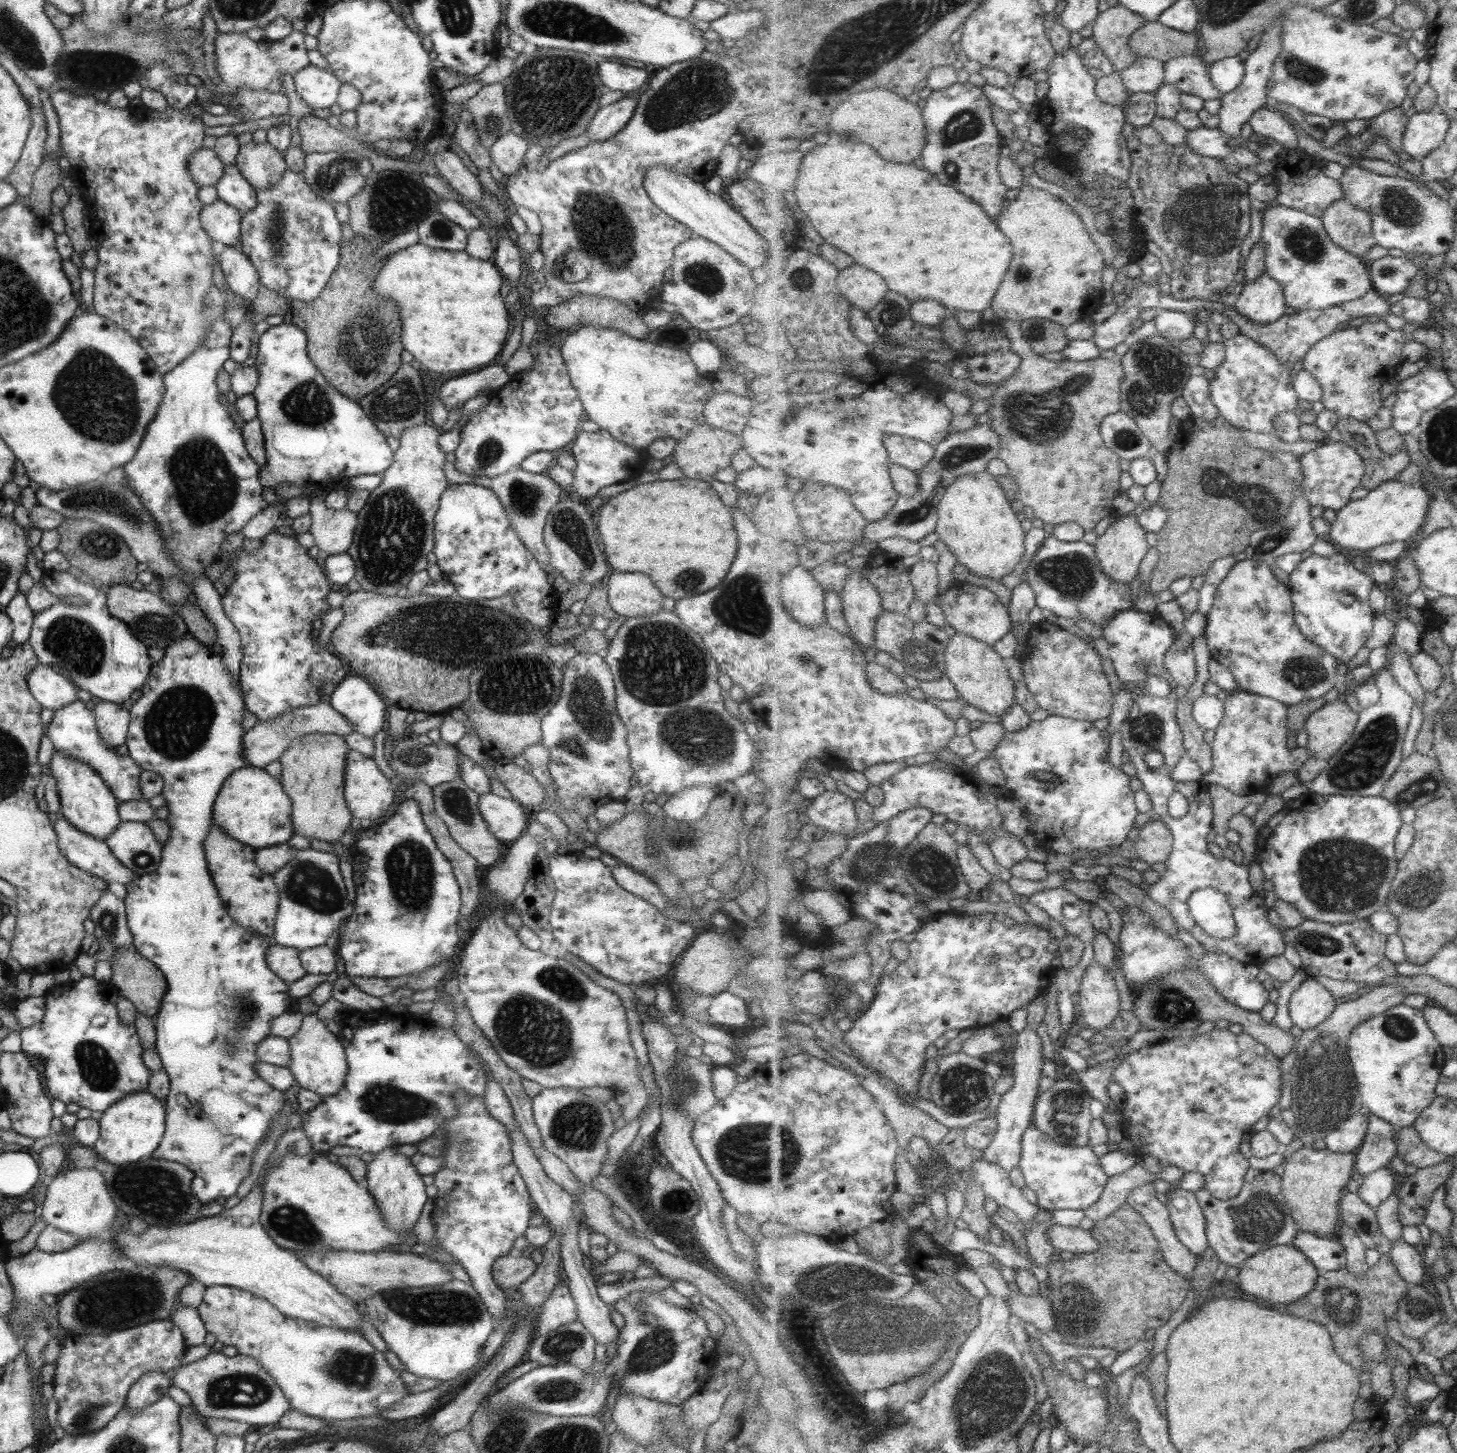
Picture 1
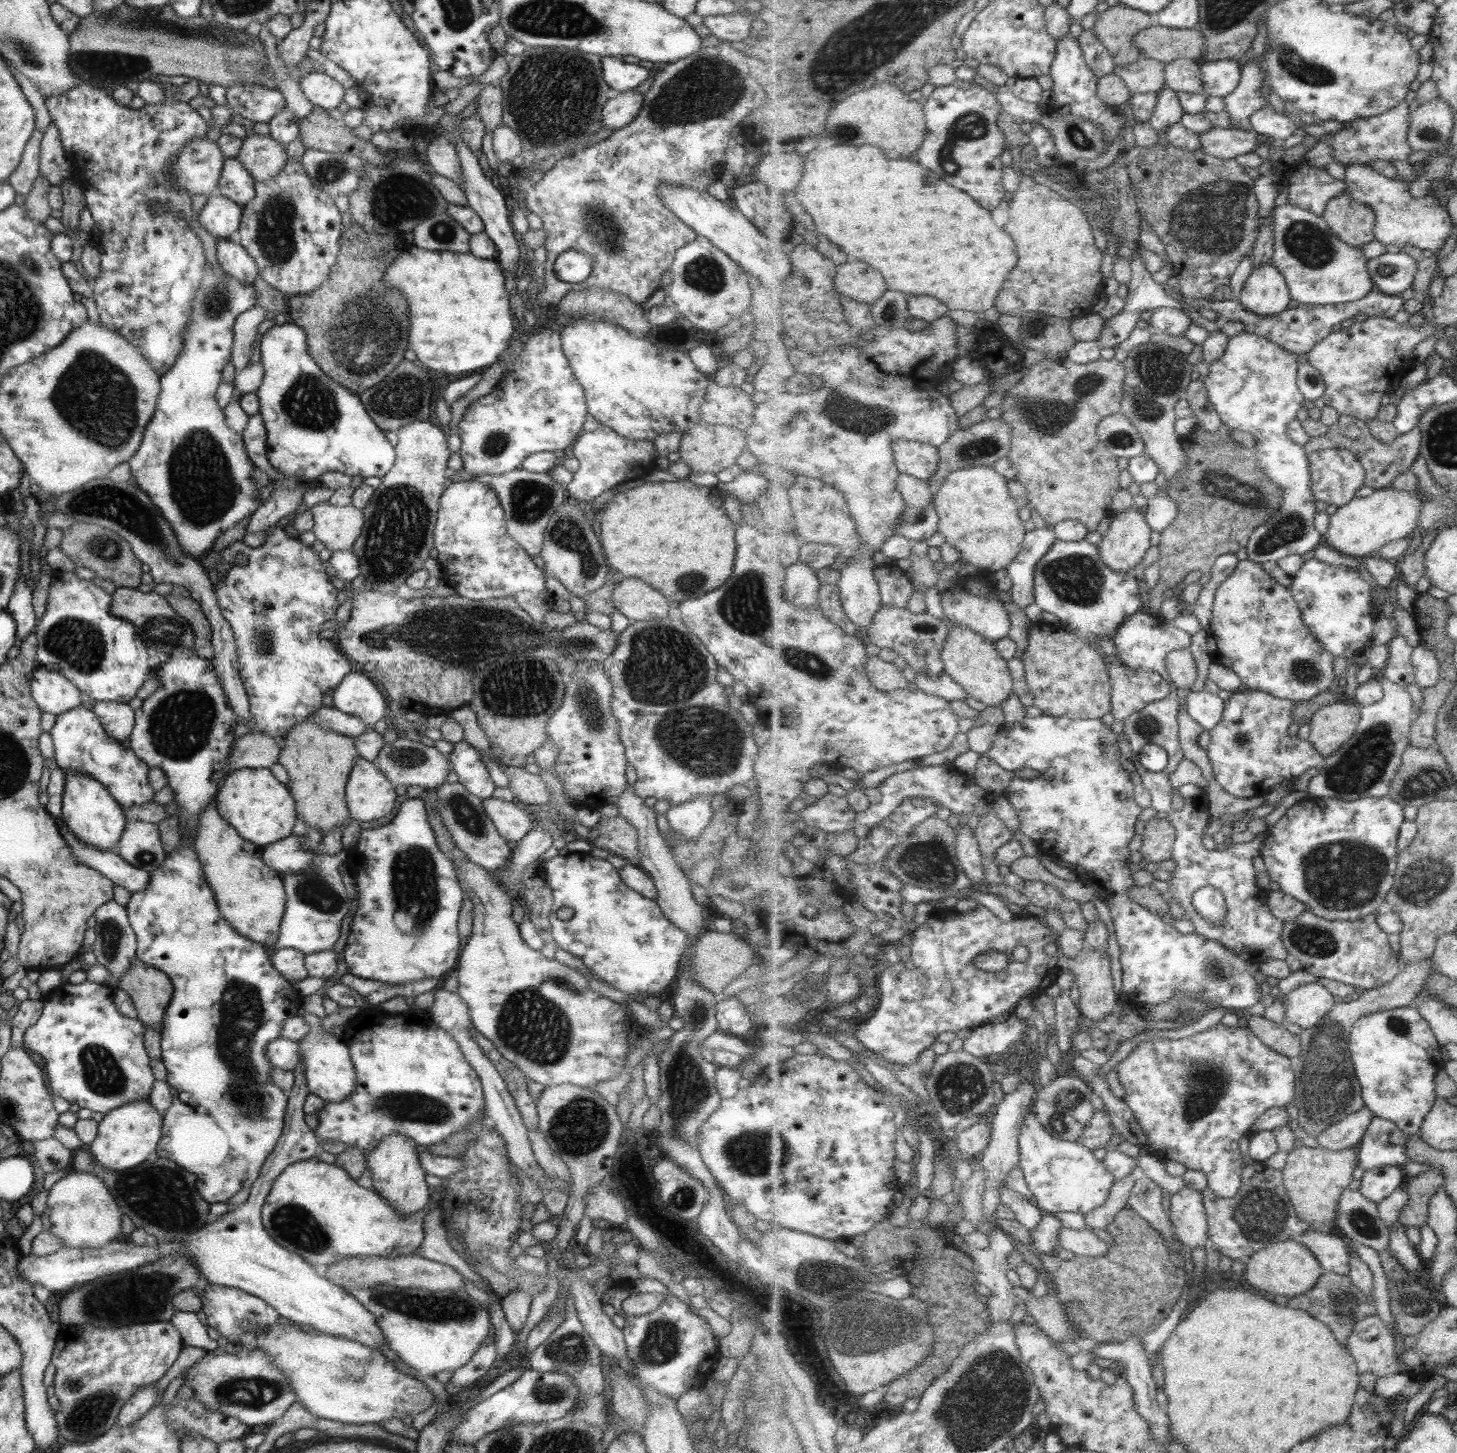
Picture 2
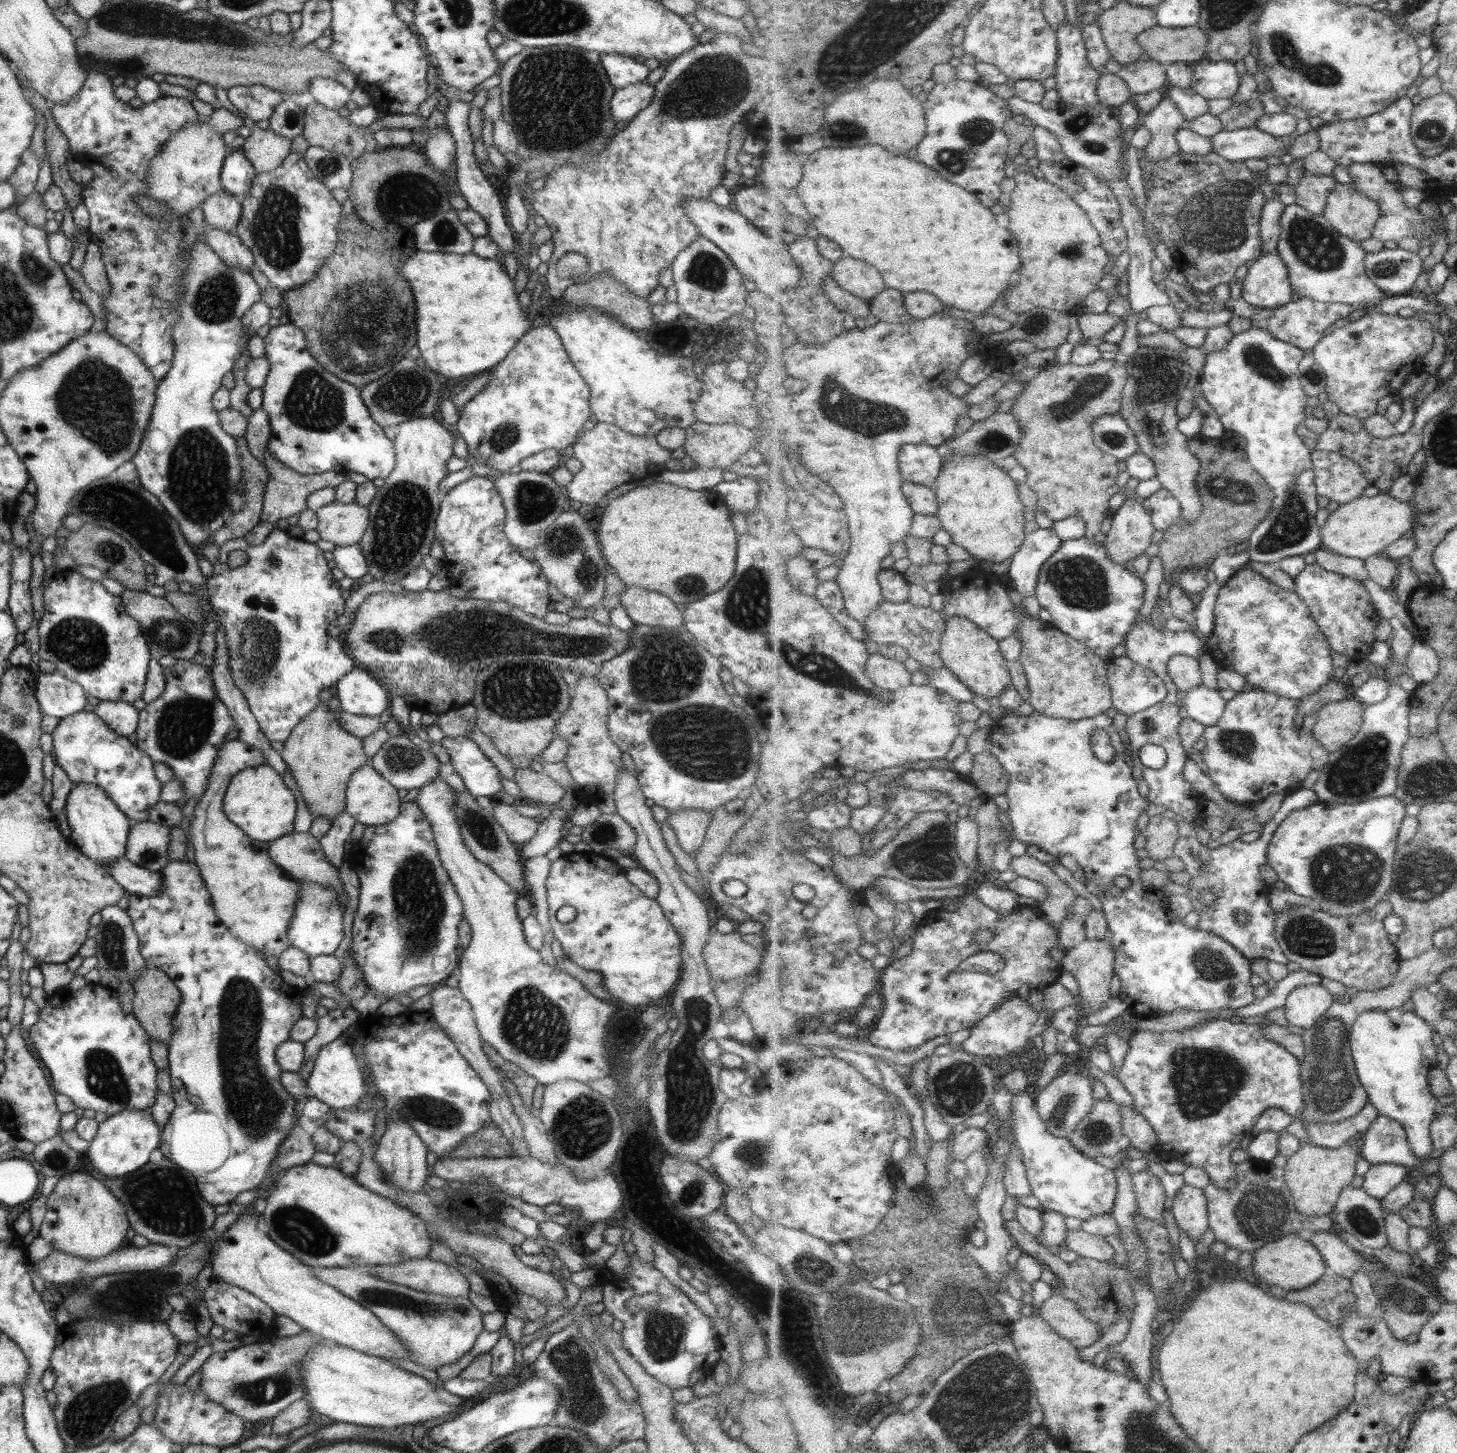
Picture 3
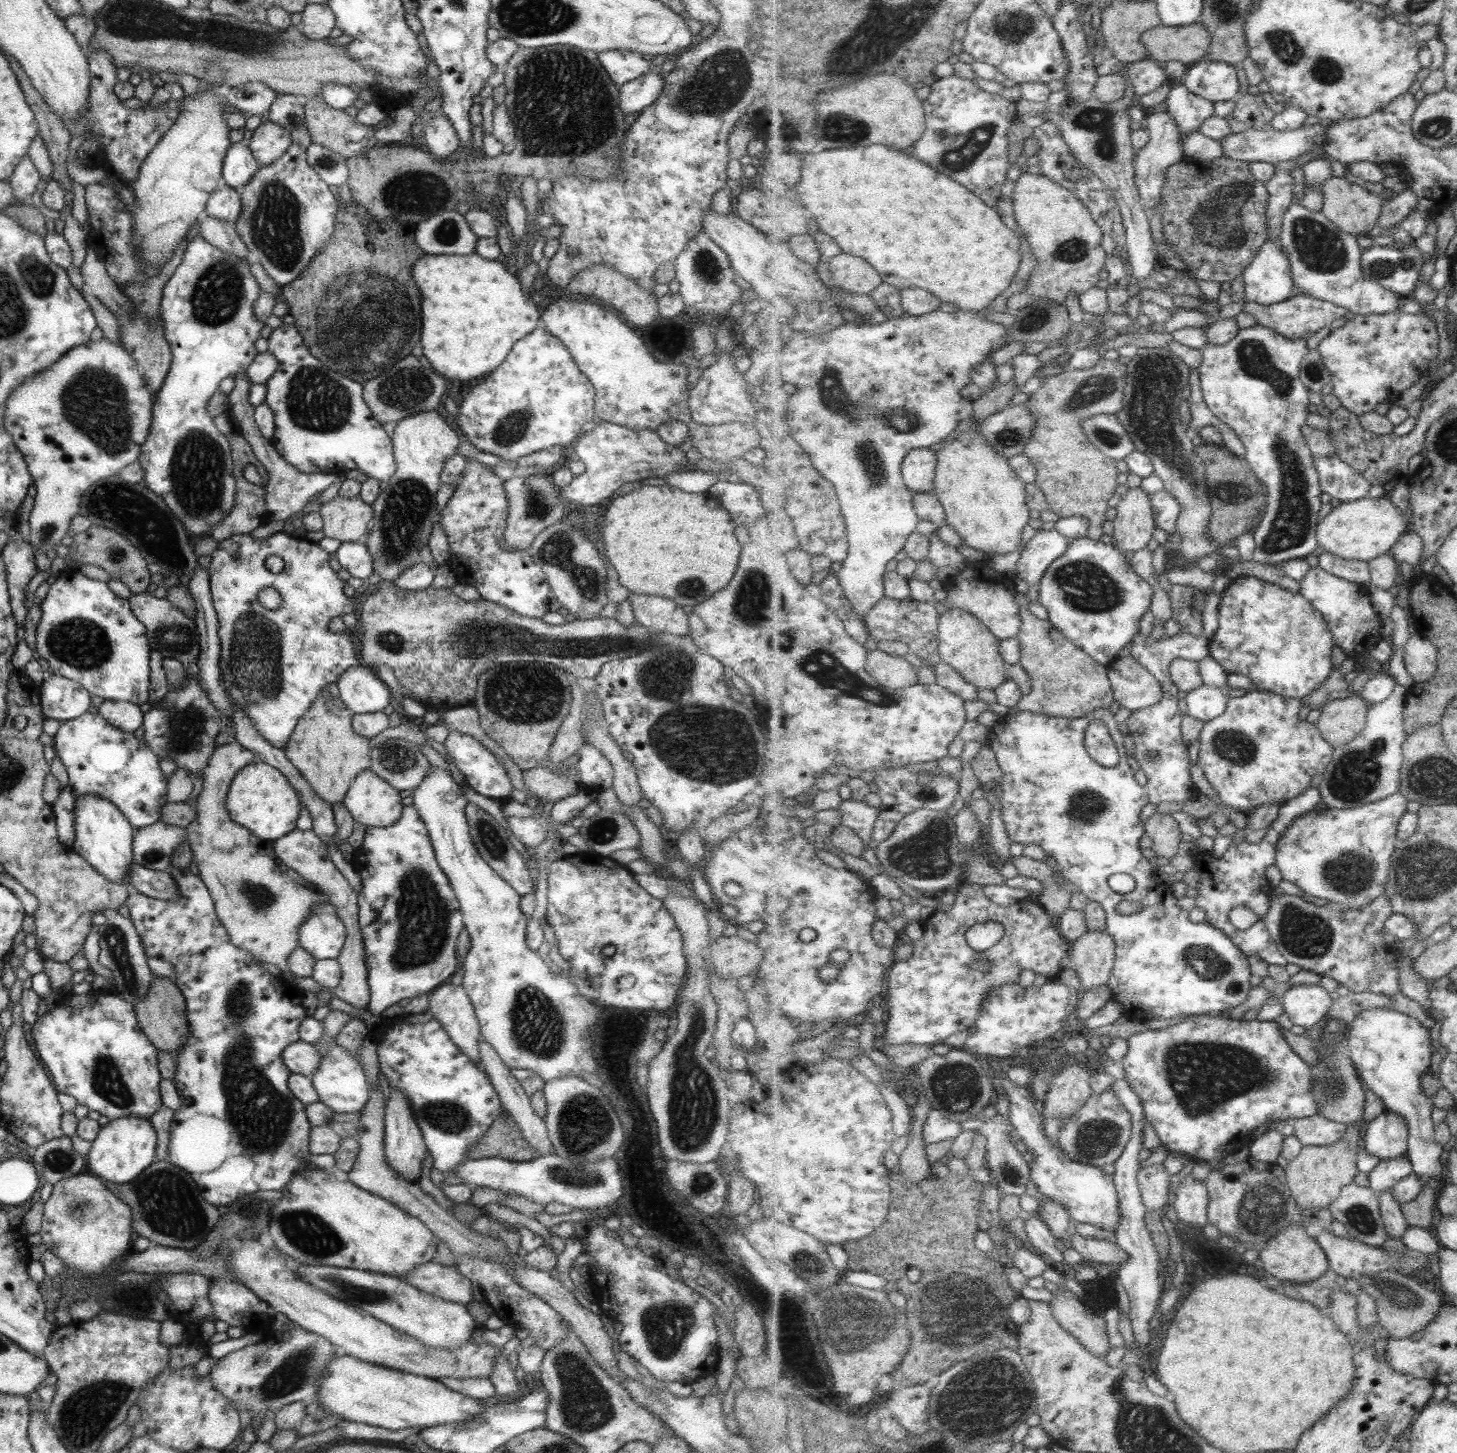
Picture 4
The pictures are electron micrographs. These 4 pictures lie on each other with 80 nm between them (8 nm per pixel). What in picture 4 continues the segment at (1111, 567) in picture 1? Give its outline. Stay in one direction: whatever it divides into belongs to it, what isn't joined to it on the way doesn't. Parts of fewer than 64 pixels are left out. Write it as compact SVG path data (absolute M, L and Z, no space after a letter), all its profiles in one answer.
M1140 487L1128 489L1121 496L1116 511L1113 521L1115 547L1126 555L1149 548L1157 524L1152 495Z

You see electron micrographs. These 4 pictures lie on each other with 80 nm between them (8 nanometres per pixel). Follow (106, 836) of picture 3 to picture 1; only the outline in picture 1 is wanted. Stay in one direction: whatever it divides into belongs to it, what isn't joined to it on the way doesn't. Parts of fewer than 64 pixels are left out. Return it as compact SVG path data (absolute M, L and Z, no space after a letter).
M57 749L52 752L44 771L53 777L55 787L57 787L57 797L60 800L58 811L77 830L97 837L104 842L104 838L121 821L116 809L118 800L105 786L104 780L86 762L64 755Z

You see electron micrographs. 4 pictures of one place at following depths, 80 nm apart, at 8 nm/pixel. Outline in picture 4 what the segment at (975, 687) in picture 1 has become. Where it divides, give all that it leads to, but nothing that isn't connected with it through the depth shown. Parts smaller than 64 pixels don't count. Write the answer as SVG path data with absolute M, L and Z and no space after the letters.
M949 607L941 615L938 635L942 661L955 668L967 682L995 691L1008 678L1008 665L1000 652L1001 641L972 612Z

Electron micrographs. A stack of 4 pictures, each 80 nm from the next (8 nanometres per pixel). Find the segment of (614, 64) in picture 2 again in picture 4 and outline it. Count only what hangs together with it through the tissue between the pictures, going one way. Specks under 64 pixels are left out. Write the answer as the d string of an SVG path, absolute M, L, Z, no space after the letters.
M629 50L601 52L598 62L617 86L645 75L651 68L649 58Z

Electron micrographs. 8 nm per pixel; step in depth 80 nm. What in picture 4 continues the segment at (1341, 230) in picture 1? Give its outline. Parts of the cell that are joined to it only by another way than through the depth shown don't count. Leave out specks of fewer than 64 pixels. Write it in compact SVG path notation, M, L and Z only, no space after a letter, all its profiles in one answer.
M1342 177L1327 180L1322 186L1322 191L1325 200L1321 211L1329 217L1329 220L1340 225L1345 232L1367 236L1369 231L1378 228L1387 195L1374 194L1369 192L1367 188L1353 184L1353 182Z

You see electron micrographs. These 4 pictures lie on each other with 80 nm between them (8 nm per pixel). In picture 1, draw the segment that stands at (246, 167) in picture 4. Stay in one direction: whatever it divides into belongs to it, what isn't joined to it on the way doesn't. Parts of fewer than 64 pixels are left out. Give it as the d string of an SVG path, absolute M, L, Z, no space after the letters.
M235 166L224 167L223 175L217 184L214 184L217 199L233 206L237 212L249 212L256 204L256 192L250 184L243 179Z

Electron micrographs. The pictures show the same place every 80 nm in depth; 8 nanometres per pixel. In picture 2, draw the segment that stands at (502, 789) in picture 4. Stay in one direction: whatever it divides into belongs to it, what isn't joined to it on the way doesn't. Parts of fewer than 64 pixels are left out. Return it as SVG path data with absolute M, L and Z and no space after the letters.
M463 740L456 742L447 757L458 784L461 784L466 792L481 800L491 797L496 787L472 746Z

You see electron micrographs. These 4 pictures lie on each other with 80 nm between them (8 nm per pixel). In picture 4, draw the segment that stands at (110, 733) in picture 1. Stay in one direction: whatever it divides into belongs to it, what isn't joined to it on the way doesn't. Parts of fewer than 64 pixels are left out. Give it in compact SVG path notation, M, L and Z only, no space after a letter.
M103 701L97 713L121 732L133 733L142 723L143 712L138 705L125 701Z

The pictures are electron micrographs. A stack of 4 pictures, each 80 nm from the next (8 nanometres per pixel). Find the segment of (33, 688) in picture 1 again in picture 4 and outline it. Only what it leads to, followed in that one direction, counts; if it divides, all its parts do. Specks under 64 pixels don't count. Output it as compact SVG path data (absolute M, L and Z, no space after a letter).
M45 676L37 684L39 706L46 718L60 723L90 710L89 694L78 682L61 676Z

